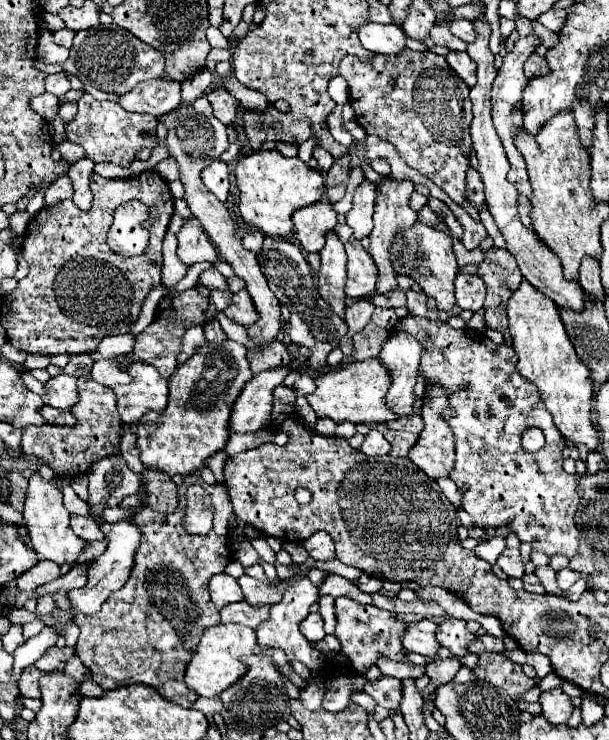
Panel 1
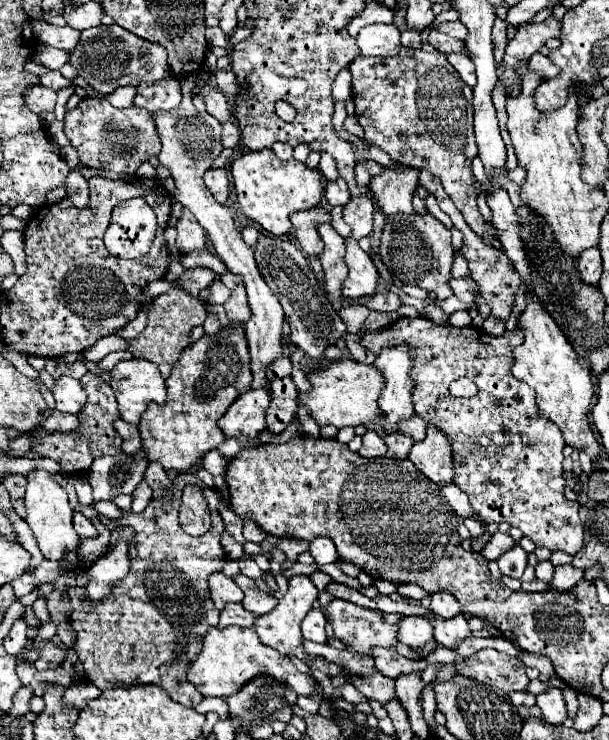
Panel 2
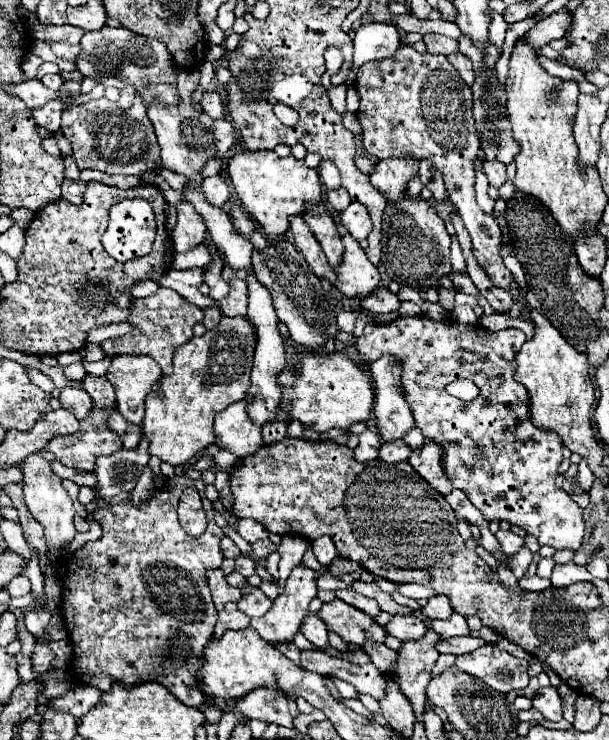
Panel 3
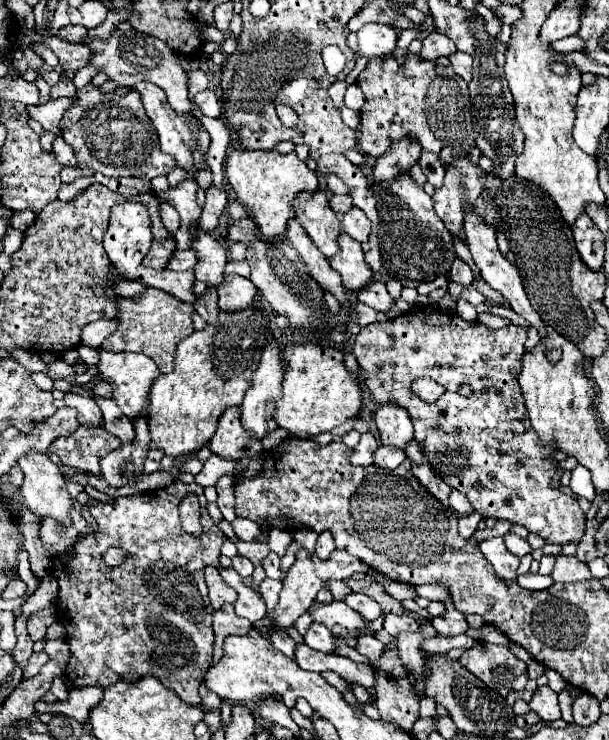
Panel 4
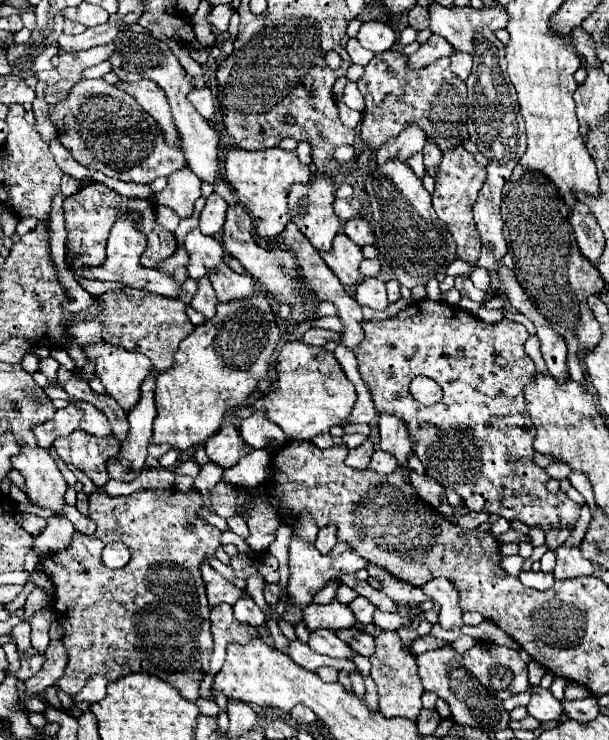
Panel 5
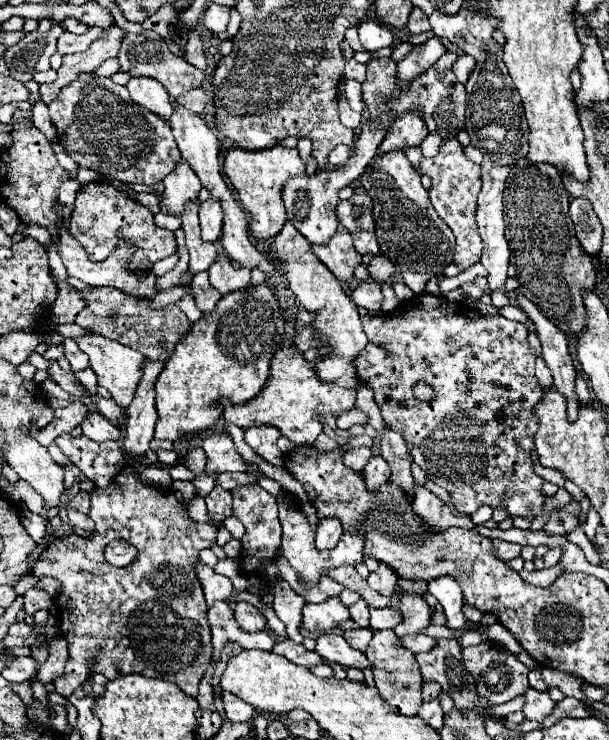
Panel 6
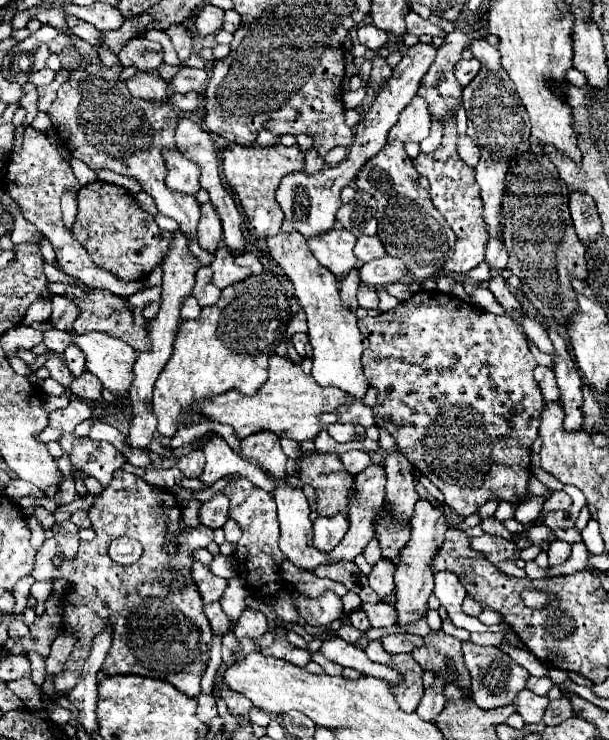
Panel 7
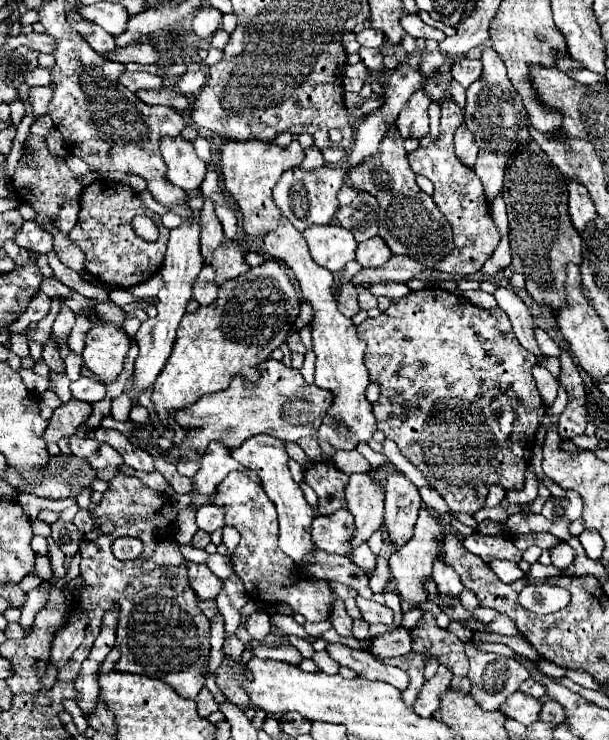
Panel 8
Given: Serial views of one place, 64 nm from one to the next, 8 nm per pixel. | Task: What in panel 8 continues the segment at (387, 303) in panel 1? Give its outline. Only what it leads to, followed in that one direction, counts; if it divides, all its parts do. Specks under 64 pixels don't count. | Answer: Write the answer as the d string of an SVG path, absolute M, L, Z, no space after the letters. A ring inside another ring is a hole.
M356 286L358 290L358 304L360 304L360 310L370 310L370 308L376 308L376 296L370 294L370 290L366 286Z

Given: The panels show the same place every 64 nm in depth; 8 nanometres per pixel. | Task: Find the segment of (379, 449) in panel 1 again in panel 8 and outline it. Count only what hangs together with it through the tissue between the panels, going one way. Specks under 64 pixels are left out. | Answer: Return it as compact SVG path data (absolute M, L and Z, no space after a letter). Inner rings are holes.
M336 450L334 456L330 458L332 464L336 464L336 468L340 468L340 472L344 474L354 474L354 472L364 472L370 468L368 460L358 454L358 452L346 452L346 450Z

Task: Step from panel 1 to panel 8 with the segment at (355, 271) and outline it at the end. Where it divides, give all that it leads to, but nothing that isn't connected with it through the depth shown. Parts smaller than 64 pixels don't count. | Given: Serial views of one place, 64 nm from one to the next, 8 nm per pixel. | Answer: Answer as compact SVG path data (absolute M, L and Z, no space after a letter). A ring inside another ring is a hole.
M314 224L312 228L306 228L302 236L310 246L314 262L328 268L334 274L342 272L346 262L354 260L356 240L352 232L344 230L340 224L328 224L328 226Z

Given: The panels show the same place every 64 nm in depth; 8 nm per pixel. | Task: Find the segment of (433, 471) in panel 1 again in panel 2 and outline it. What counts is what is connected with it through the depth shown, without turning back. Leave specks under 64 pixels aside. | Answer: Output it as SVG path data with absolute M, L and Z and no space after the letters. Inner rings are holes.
M428 426L426 438L412 446L408 458L434 484L446 486L452 482L452 446L448 442L448 436L438 428Z

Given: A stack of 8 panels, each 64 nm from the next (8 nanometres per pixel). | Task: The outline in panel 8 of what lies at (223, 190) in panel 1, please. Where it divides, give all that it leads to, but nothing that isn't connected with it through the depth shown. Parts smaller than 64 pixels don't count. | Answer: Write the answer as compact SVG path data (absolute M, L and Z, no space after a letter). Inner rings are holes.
M206 198L204 210L202 210L202 238L200 238L200 250L206 264L212 262L212 252L224 242L224 232L220 228L220 220L216 220L214 204Z

